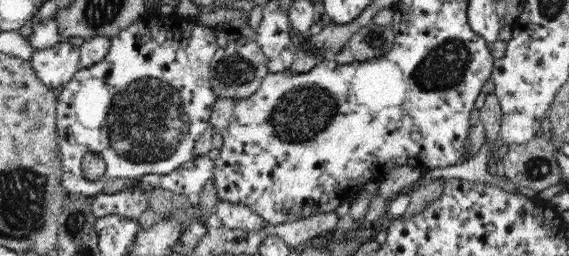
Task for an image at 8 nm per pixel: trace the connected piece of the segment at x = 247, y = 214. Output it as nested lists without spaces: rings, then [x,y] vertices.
[[[218,202],[216,204],[217,216],[222,222],[222,226],[230,229],[241,229],[250,232],[261,232],[269,228],[269,224],[263,217],[255,214],[247,206],[242,204],[229,204],[228,202]]]

